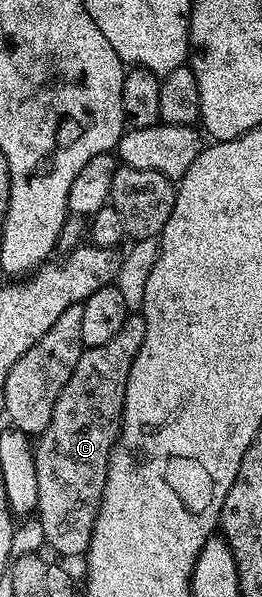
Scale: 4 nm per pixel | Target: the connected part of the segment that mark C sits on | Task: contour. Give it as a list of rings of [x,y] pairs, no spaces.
[[[129,313],[126,324],[106,344],[89,346],[78,360],[74,372],[70,372],[70,380],[66,380],[66,388],[58,392],[58,404],[54,404],[54,416],[50,424],[35,439],[36,467],[38,468],[38,504],[35,513],[42,524],[44,541],[53,546],[60,554],[83,555],[90,544],[90,536],[94,532],[94,524],[98,516],[98,508],[102,504],[102,492],[108,479],[108,465],[112,449],[120,435],[120,421],[124,415],[126,400],[126,380],[130,380],[130,364],[134,364],[134,356],[138,356],[138,348],[142,348],[142,340],[146,340],[146,320],[143,313]]]

